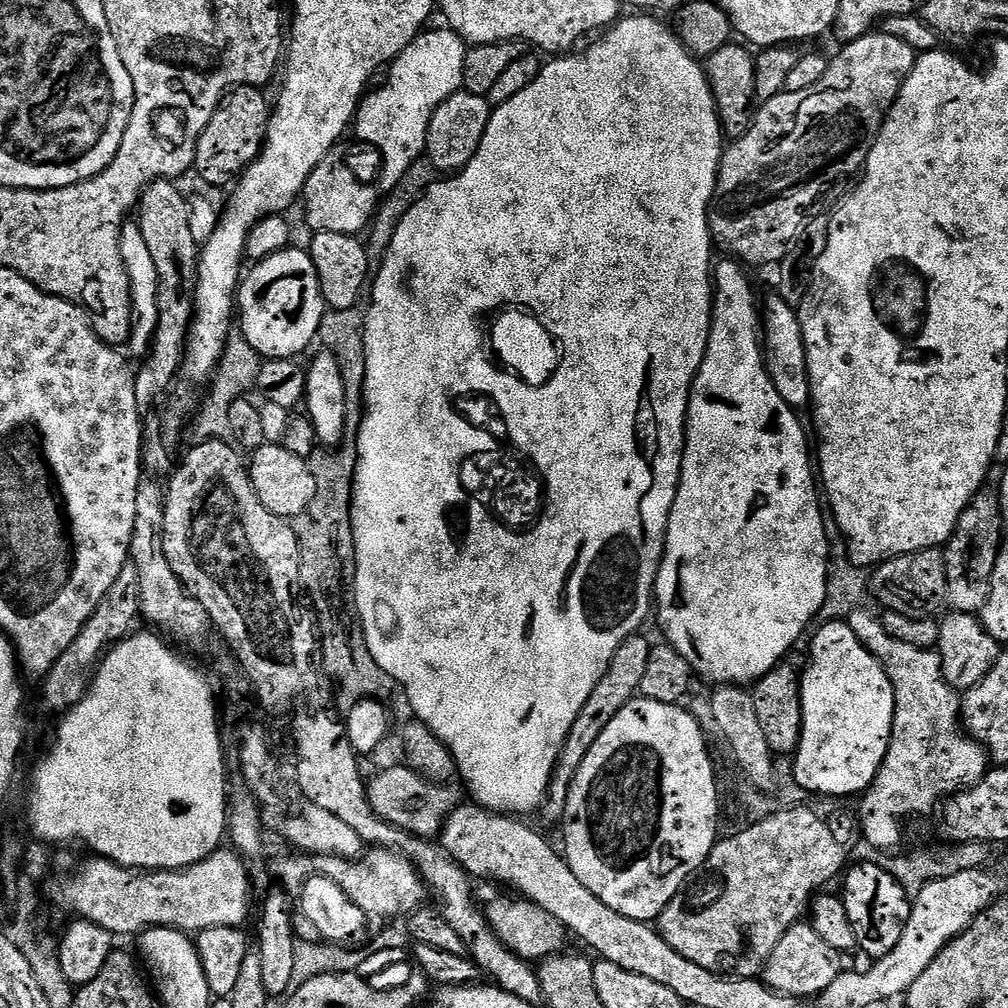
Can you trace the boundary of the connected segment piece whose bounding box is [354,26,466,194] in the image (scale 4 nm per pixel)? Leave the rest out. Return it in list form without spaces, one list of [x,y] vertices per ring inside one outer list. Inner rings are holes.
[[[447,26],[431,28],[429,27],[420,35],[415,36],[410,42],[410,46],[406,46],[406,50],[398,53],[390,65],[386,82],[373,87],[361,99],[360,106],[356,109],[354,132],[356,128],[357,134],[361,136],[359,139],[365,145],[375,147],[383,156],[383,168],[380,172],[378,188],[384,194],[393,192],[398,186],[398,182],[402,182],[402,174],[406,174],[406,170],[410,170],[410,166],[425,155],[428,127],[430,118],[434,118],[434,110],[438,110],[438,106],[442,106],[442,102],[446,102],[446,98],[461,91],[464,86],[465,40]]]

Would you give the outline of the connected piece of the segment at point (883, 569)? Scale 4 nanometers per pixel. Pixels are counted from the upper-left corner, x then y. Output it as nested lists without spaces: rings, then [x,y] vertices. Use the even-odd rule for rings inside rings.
[[[927,548],[921,552],[902,554],[895,556],[893,560],[884,561],[871,573],[870,592],[873,597],[876,595],[881,609],[894,614],[906,614],[906,618],[927,620],[939,617],[948,603],[943,551],[940,548]]]

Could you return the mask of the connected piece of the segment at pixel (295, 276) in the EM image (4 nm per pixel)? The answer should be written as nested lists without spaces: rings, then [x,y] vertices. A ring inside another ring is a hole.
[[[289,246],[283,248],[281,252],[278,254],[274,254],[270,258],[266,258],[265,260],[259,261],[255,265],[256,268],[252,273],[245,275],[243,277],[242,283],[238,289],[238,328],[239,331],[243,333],[245,339],[248,340],[250,346],[254,348],[258,353],[260,353],[261,357],[270,359],[270,360],[291,360],[293,358],[299,357],[299,352],[304,352],[308,347],[311,346],[312,340],[314,341],[320,335],[320,323],[322,322],[322,318],[324,317],[326,311],[326,305],[324,303],[324,295],[322,294],[322,290],[320,289],[320,283],[318,282],[318,274],[316,273],[316,267],[314,266],[314,262],[312,261],[311,255],[307,251],[304,252],[300,248],[296,248],[297,246]]]

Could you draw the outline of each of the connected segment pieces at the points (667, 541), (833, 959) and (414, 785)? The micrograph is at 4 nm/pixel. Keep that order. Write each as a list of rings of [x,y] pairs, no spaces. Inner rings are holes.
[[[724,258],[715,265],[714,268],[714,295],[712,298],[712,333],[708,335],[708,345],[706,346],[706,354],[702,366],[698,370],[698,374],[692,383],[692,393],[688,399],[688,417],[684,423],[684,454],[682,456],[682,466],[680,467],[680,485],[676,491],[674,498],[674,506],[670,510],[670,518],[668,519],[668,533],[664,539],[664,556],[660,560],[660,569],[656,575],[656,587],[654,589],[654,612],[655,615],[660,615],[660,628],[664,631],[663,639],[667,643],[674,646],[674,650],[678,650],[678,654],[682,654],[682,658],[686,658],[686,662],[690,662],[693,673],[697,677],[700,676],[706,683],[712,684],[711,686],[748,686],[757,680],[761,680],[769,670],[775,668],[777,664],[785,659],[784,656],[796,643],[800,640],[800,635],[804,631],[809,631],[808,623],[813,619],[814,621],[820,615],[820,607],[824,605],[826,598],[826,582],[828,581],[828,565],[830,557],[828,555],[828,543],[826,542],[826,530],[822,522],[822,496],[818,491],[818,480],[814,475],[814,460],[808,457],[808,436],[804,433],[804,428],[800,425],[797,409],[790,407],[785,400],[778,394],[778,390],[774,386],[774,382],[768,373],[768,366],[766,363],[766,352],[762,347],[762,312],[758,307],[756,308],[756,292],[752,289],[752,284],[748,281],[745,265],[731,259]]]
[[[801,922],[794,925],[774,946],[774,954],[770,954],[767,964],[764,966],[762,979],[773,992],[780,992],[784,996],[803,998],[815,998],[838,978],[842,971],[841,953],[834,950],[834,946],[826,946],[822,938],[812,929],[811,923]]]
[[[407,766],[380,770],[373,780],[367,781],[368,801],[374,814],[382,822],[411,836],[436,838],[440,835],[446,818],[456,809],[458,797],[455,787],[447,784],[432,784]]]

